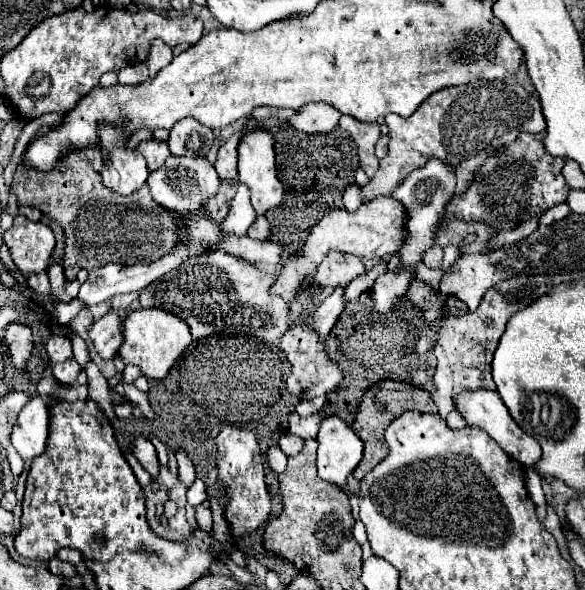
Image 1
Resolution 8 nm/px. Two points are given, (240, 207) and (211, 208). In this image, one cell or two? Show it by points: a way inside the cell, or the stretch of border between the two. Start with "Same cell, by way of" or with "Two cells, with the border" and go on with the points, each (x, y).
Two cells, with the border (221, 222), (226, 218), (226, 215), (228, 215), (230, 203), (232, 202), (232, 199), (234, 199), (234, 197), (236, 196), (238, 187), (241, 184)

